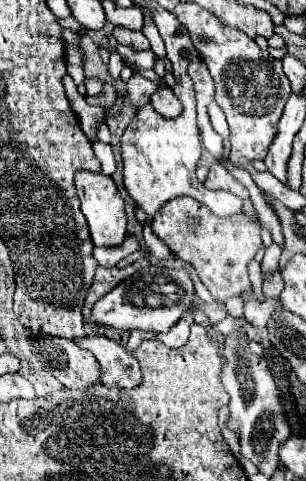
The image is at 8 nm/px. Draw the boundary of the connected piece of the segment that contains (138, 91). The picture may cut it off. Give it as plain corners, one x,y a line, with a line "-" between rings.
133,74
129,80
127,80
127,94
131,98
131,104
135,108
143,106
145,102
149,102
151,94
157,90
157,84
147,80
145,76
139,76
139,74

